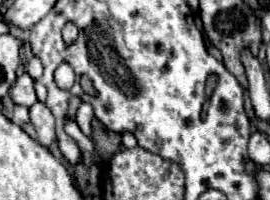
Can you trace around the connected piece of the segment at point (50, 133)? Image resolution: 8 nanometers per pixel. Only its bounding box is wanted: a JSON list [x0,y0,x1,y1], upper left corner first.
[31,102,57,146]

